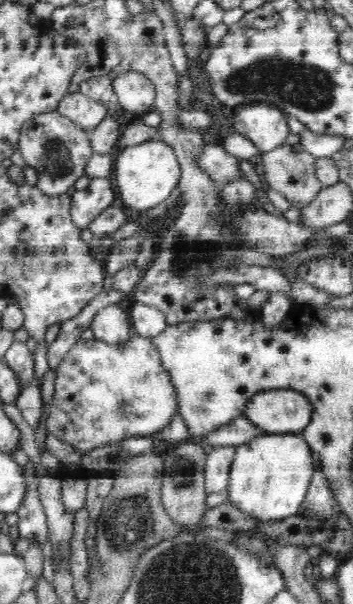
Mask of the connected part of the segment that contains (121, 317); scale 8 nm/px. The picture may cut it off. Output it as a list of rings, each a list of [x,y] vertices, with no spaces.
[[[119,305],[104,307],[95,316],[90,329],[94,338],[109,344],[122,345],[131,339],[132,328],[128,321],[128,311]]]

